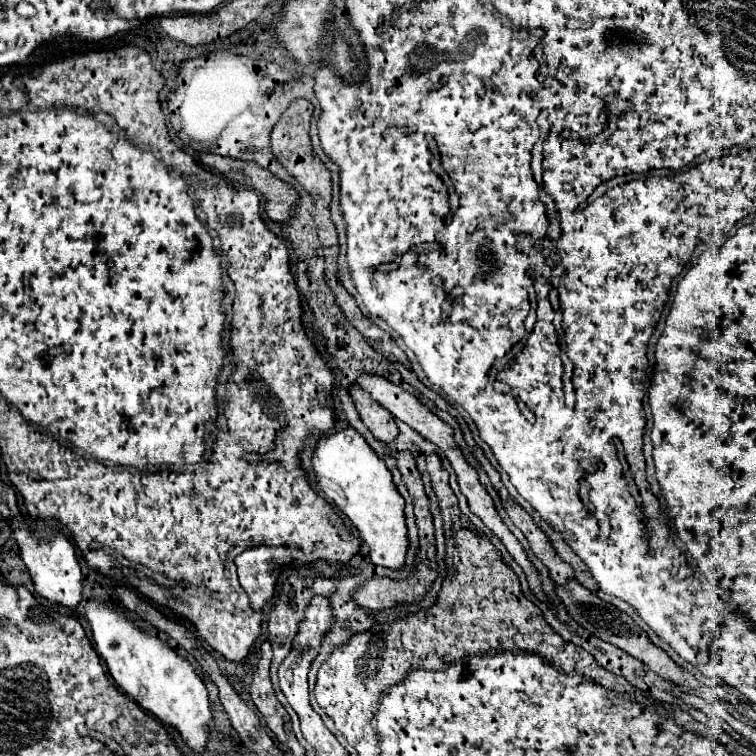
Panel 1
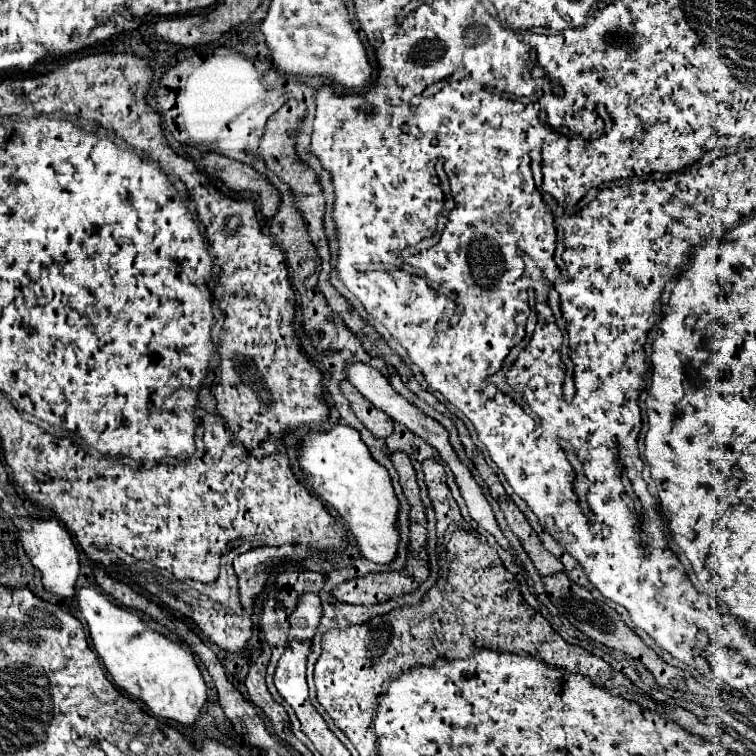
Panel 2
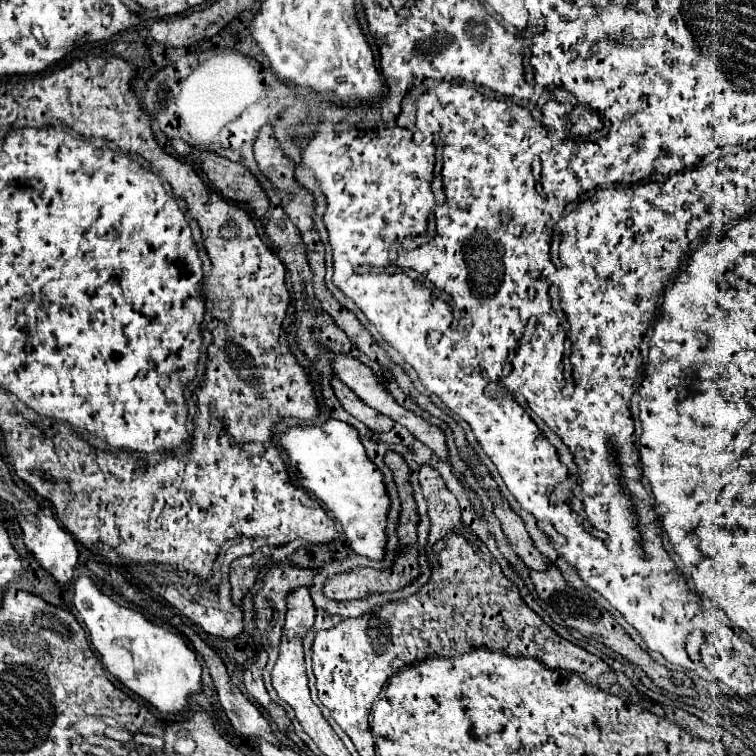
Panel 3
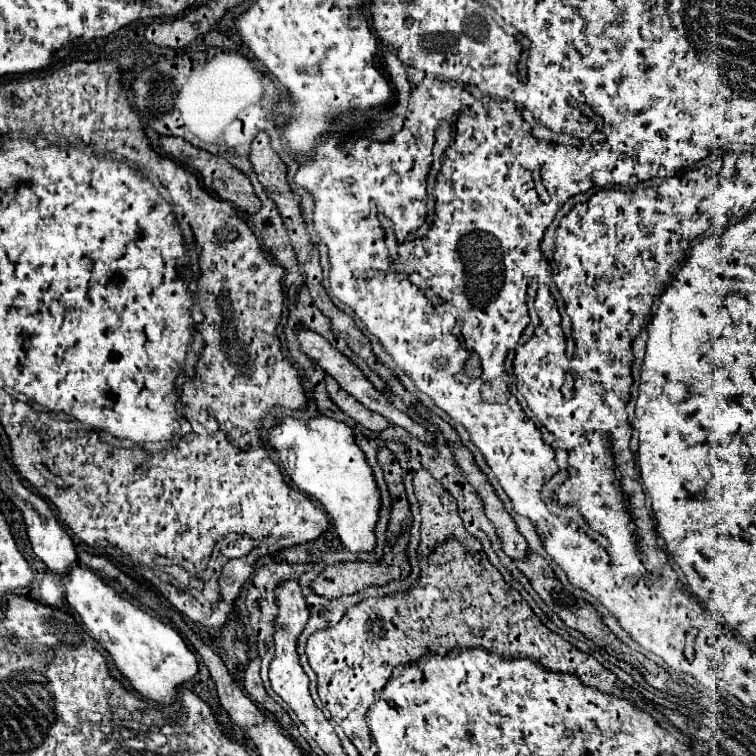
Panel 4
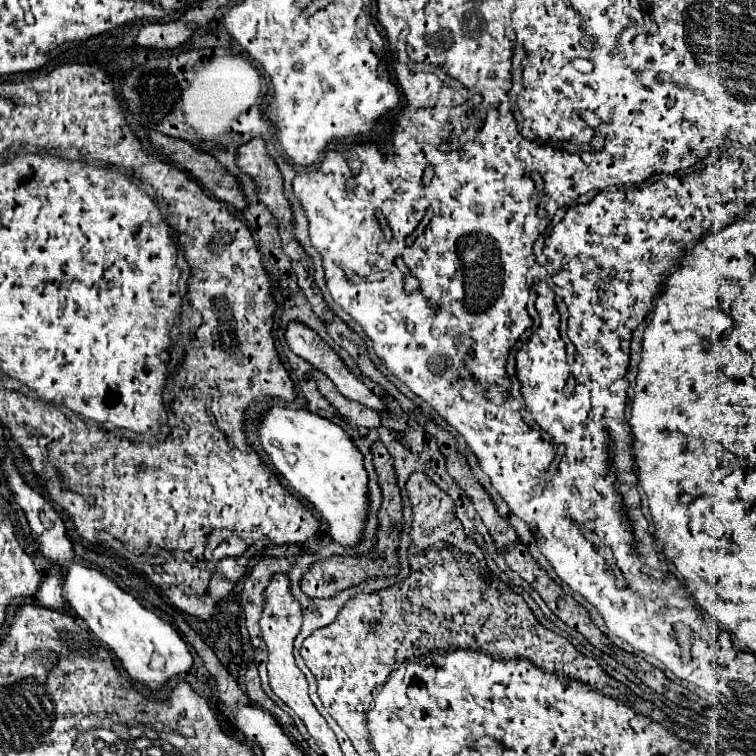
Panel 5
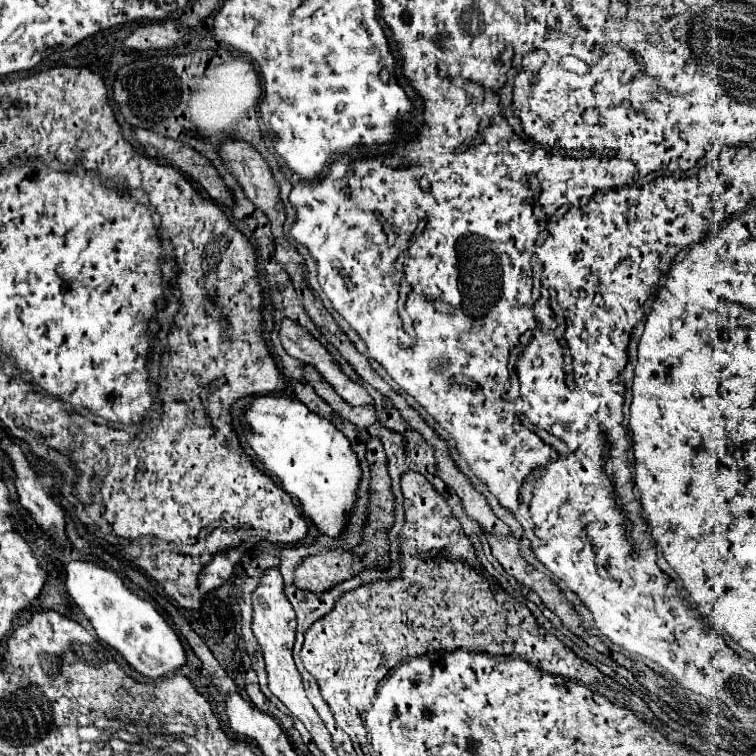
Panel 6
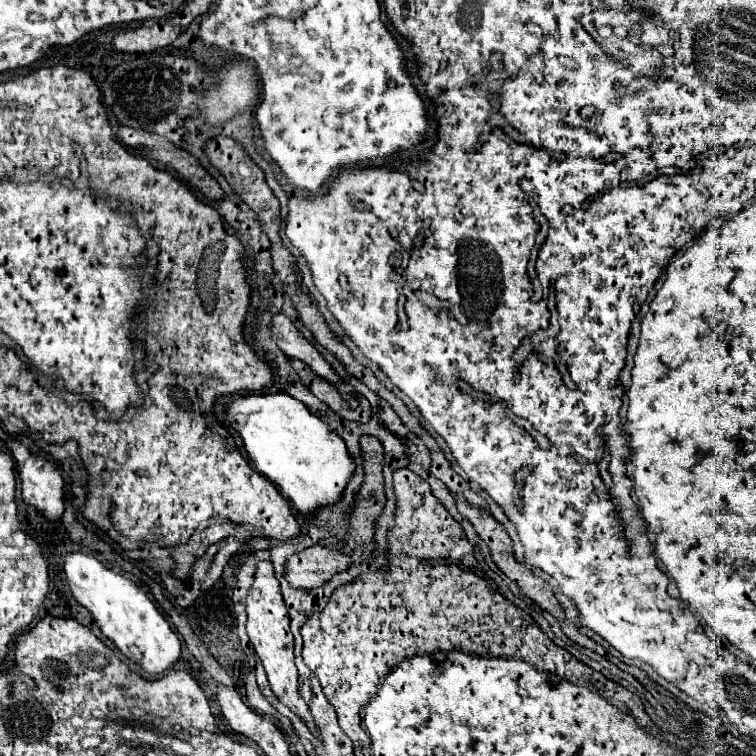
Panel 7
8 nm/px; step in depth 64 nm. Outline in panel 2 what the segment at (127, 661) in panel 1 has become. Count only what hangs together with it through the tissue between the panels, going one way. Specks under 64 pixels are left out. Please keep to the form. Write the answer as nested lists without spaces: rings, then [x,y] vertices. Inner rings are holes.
[[[80,586],[76,590],[76,598],[82,616],[86,618],[94,650],[102,658],[116,686],[144,702],[158,718],[194,724],[206,702],[206,686],[192,650],[180,640],[148,630],[136,612],[118,608],[92,586]]]

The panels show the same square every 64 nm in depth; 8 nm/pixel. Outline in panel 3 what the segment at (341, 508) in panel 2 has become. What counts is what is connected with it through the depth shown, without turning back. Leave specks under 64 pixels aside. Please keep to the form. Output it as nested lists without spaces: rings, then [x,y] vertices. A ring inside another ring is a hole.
[[[334,418],[320,426],[290,426],[282,434],[282,448],[298,472],[298,484],[322,500],[342,524],[350,550],[372,560],[382,560],[390,500],[382,482],[382,472],[368,460],[356,428]]]

